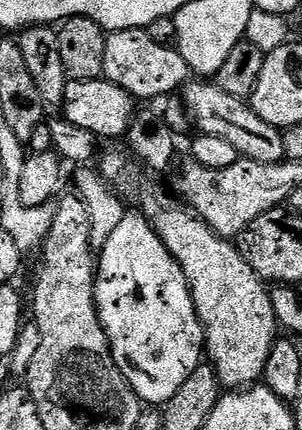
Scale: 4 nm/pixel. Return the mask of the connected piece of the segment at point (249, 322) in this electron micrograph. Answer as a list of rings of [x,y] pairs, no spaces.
[[[160,189],[142,190],[140,205],[139,208],[151,223],[153,232],[160,236],[162,243],[186,275],[192,292],[192,302],[196,308],[196,317],[204,329],[206,357],[216,368],[221,386],[225,390],[235,391],[257,384],[263,378],[266,359],[270,359],[270,347],[278,340],[278,322],[269,286],[261,281],[259,275],[250,267],[250,263],[246,263],[239,248],[229,238],[219,237],[191,208],[183,204],[175,205]]]

